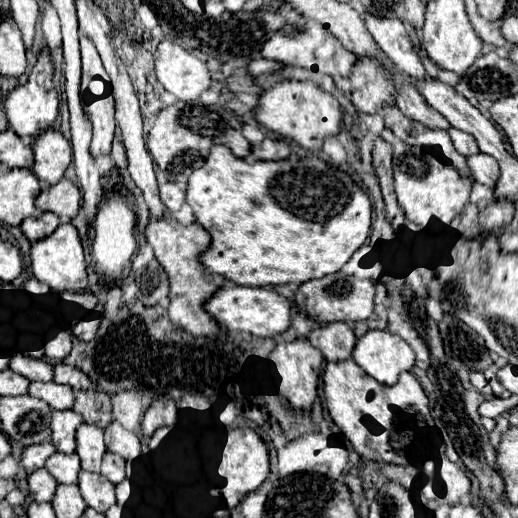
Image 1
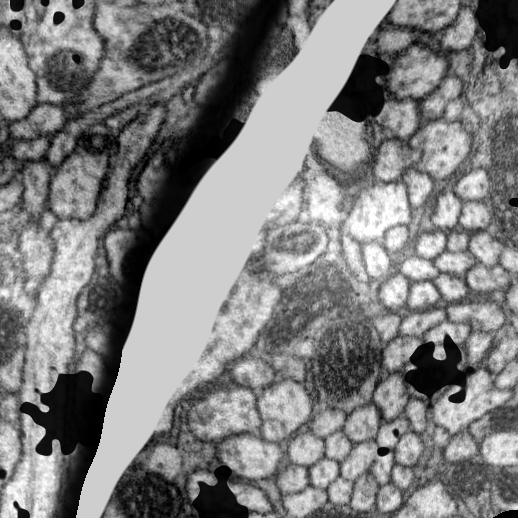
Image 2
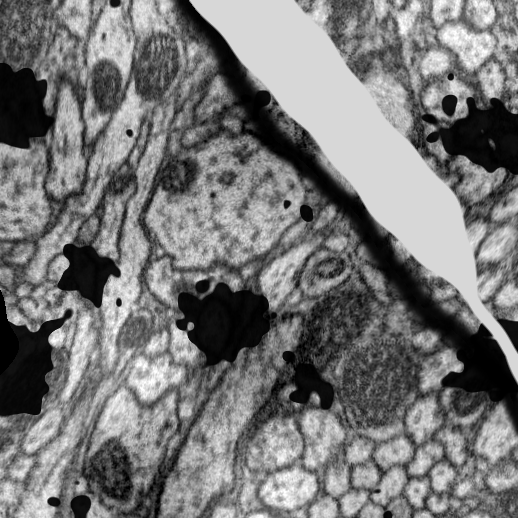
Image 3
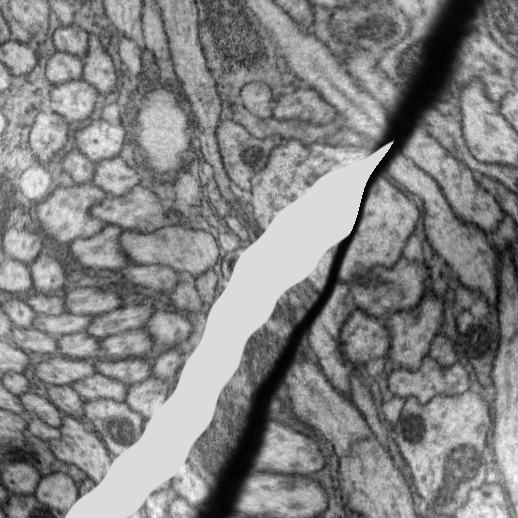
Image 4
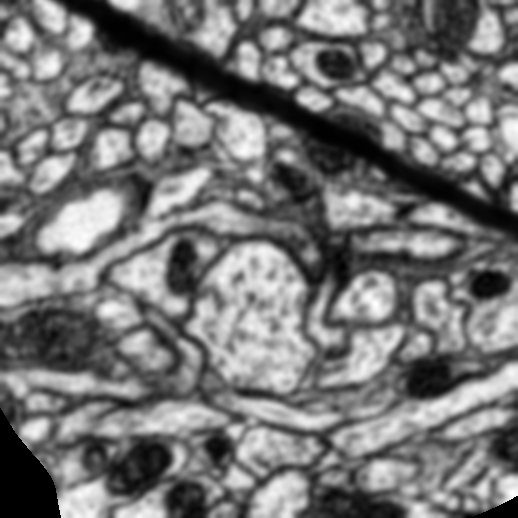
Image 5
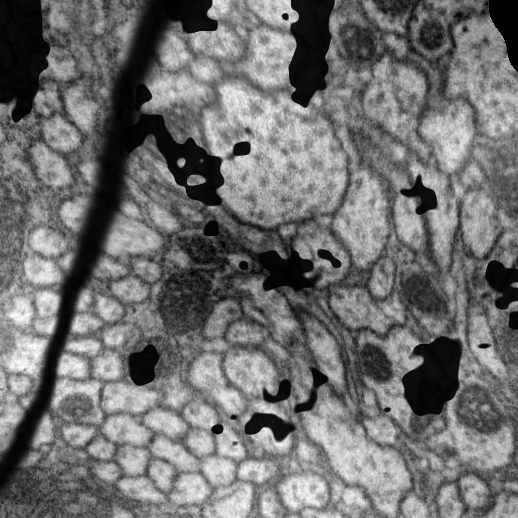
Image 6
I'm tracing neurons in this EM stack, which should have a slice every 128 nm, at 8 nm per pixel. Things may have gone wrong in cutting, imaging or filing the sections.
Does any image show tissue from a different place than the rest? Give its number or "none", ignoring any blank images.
none

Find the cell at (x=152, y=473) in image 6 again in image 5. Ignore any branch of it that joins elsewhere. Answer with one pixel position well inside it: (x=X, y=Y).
(x=457, y=95)

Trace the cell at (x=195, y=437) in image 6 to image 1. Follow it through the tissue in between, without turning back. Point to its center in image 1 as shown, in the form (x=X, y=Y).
(x=112, y=467)

